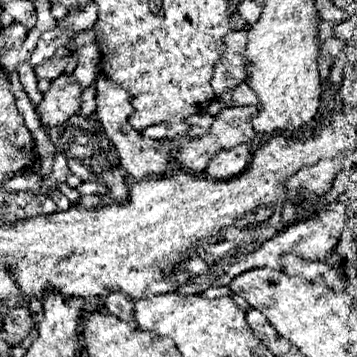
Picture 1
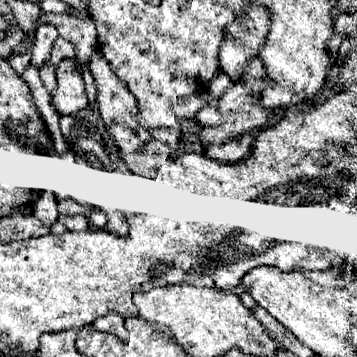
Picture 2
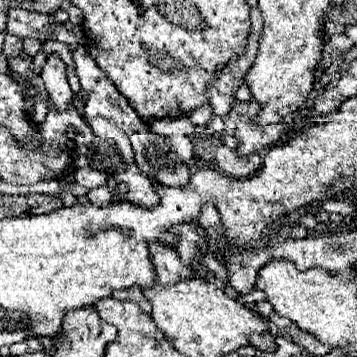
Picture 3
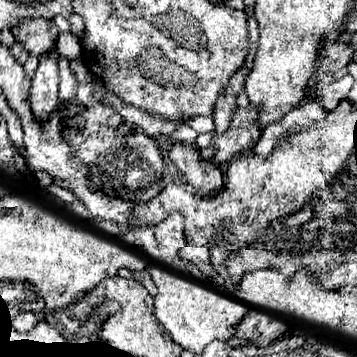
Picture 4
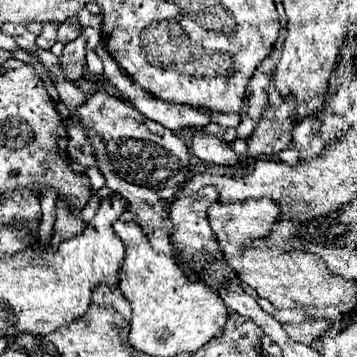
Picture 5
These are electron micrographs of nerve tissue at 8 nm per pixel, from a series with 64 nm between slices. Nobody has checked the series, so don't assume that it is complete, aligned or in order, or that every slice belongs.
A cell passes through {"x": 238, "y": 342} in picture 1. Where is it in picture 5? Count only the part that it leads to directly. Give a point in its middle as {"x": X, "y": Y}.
{"x": 172, "y": 320}

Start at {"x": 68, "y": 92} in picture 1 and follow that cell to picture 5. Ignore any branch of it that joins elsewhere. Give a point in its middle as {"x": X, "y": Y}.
{"x": 74, "y": 62}

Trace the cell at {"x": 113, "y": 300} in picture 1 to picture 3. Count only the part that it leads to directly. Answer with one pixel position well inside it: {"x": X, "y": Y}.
{"x": 134, "y": 295}

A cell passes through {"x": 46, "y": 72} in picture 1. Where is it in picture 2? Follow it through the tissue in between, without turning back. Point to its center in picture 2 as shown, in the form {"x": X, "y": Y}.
{"x": 62, "y": 50}

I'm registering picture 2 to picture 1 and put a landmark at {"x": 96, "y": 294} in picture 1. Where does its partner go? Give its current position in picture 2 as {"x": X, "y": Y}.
{"x": 92, "y": 320}

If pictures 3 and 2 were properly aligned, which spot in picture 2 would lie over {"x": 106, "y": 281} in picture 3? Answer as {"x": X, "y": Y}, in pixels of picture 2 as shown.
{"x": 86, "y": 307}

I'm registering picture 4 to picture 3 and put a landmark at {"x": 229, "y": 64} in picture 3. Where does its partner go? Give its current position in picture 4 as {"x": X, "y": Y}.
{"x": 222, "y": 74}

